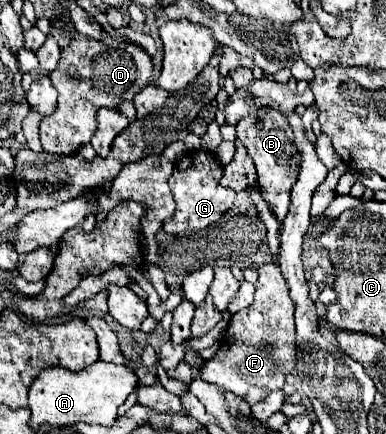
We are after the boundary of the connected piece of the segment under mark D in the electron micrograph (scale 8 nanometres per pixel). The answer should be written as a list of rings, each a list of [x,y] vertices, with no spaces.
[[[101,30],[101,38],[89,38],[79,32],[73,34],[69,46],[61,50],[61,60],[57,68],[49,74],[53,86],[59,92],[57,108],[53,114],[45,116],[41,120],[41,146],[45,152],[57,152],[57,154],[73,154],[77,152],[83,144],[90,142],[97,130],[96,112],[97,108],[119,108],[119,104],[133,100],[153,78],[153,62],[151,56],[137,44],[113,38],[109,32]]]

